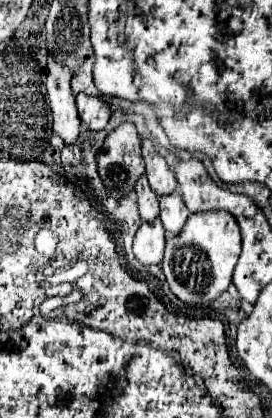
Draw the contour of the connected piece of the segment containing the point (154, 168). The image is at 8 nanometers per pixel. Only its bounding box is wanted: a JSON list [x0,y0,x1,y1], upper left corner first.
[142,138,178,196]

